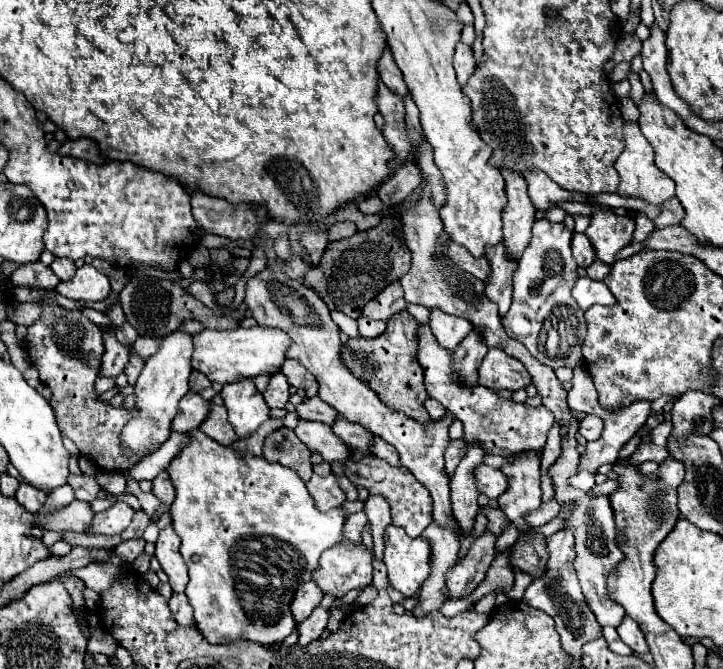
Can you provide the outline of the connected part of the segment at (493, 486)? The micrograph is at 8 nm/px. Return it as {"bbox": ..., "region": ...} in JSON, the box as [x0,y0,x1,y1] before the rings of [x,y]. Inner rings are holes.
{"bbox":[475,464,507,498],"region":[[[481,464],[481,468],[477,468],[475,476],[477,476],[479,492],[489,496],[489,498],[499,498],[505,492],[505,488],[507,488],[507,478],[497,468]]]}

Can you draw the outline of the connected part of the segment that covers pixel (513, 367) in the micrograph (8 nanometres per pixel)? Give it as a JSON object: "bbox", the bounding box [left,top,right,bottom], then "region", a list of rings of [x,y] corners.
{"bbox":[479,348,531,390],"region":[[[491,348],[479,366],[479,384],[493,390],[521,390],[531,382],[525,366],[501,352],[499,348]]]}

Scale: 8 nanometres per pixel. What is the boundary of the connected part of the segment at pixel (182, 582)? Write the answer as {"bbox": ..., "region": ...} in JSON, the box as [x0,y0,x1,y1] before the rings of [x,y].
{"bbox":[155,524,187,592],"region":[[[171,524],[159,532],[155,558],[159,560],[163,572],[169,576],[173,592],[183,592],[187,586],[187,566],[183,562],[183,556],[179,554],[179,536],[175,534]]]}

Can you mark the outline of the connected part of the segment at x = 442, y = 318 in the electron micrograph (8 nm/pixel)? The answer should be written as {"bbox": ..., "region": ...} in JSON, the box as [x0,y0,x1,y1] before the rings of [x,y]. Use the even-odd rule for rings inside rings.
{"bbox":[429,310,473,350],"region":[[[431,310],[429,328],[431,328],[433,336],[437,338],[437,342],[443,348],[449,348],[449,350],[455,350],[457,344],[473,330],[469,320],[449,316],[449,314],[441,312],[441,310]]]}

